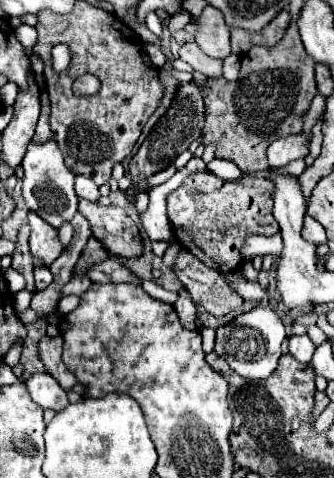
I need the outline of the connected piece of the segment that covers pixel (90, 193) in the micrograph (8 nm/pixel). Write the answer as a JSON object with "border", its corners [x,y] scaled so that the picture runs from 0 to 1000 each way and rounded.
{"border":[[[228,368],[228,406],[240,414],[251,414],[251,418],[269,418],[269,423],[293,423],[299,418],[293,389],[257,368]]]}

